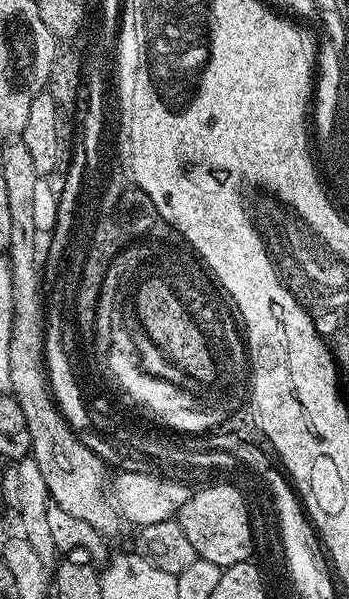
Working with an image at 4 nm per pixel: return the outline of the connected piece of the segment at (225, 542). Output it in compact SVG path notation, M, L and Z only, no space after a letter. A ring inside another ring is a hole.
M214 483L209 489L193 492L180 509L178 520L190 539L197 558L221 567L249 560L252 554L252 517L248 514L245 494L234 487Z

